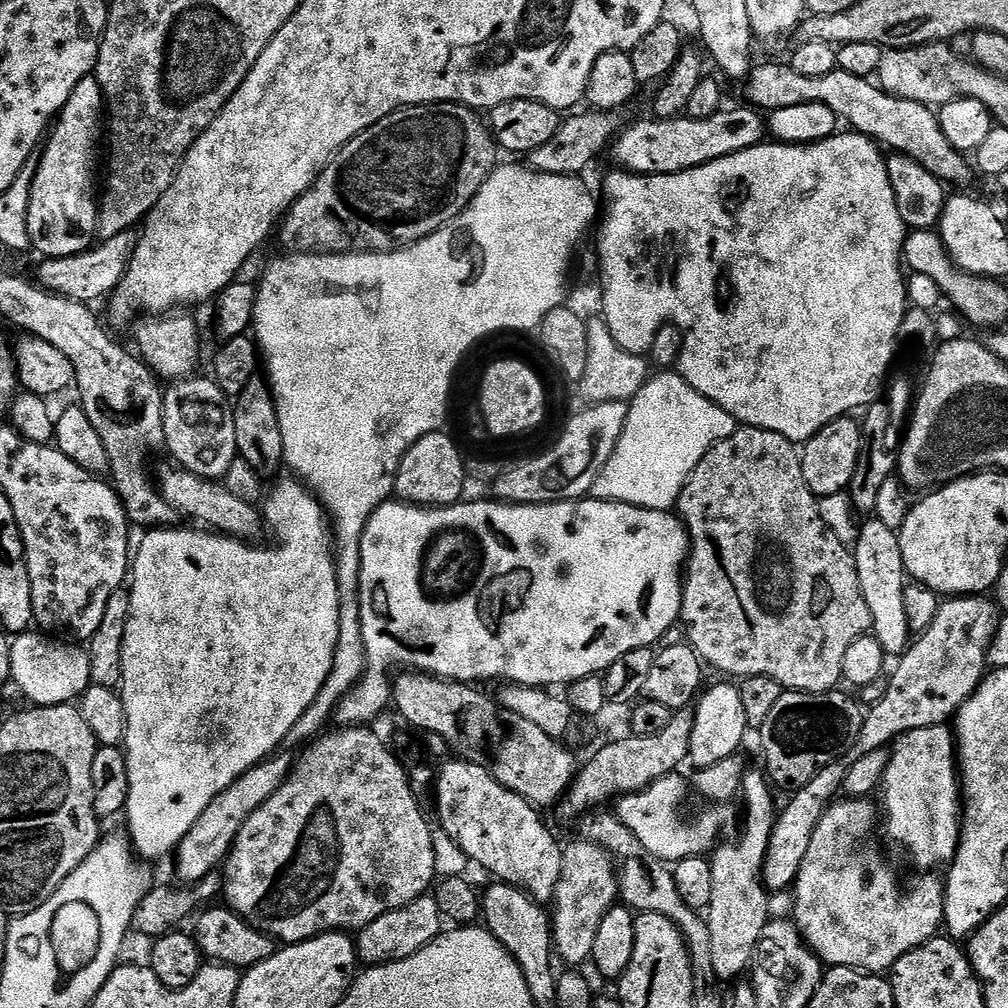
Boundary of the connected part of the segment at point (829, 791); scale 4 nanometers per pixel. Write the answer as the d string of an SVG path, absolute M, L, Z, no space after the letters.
M984 594L975 596L954 596L945 599L939 605L937 614L929 628L919 633L911 641L910 647L903 656L899 657L896 669L887 677L888 689L884 692L884 697L877 699L874 704L867 709L864 718L864 729L860 731L856 744L845 756L841 756L839 761L830 766L826 766L806 786L797 788L791 793L788 805L779 809L776 817L776 825L772 827L770 834L770 846L766 850L764 859L764 886L769 893L784 892L793 887L802 870L802 862L806 858L806 850L810 850L810 838L814 838L814 830L818 822L824 817L824 811L841 795L844 779L850 769L860 758L871 751L879 748L887 749L889 745L900 739L905 732L922 730L926 726L938 726L948 724L960 711L960 707L970 699L978 690L978 686L983 682L986 675L986 665L988 664L988 647L994 638L996 628L1000 624L1002 615L1001 609L997 607L991 599Z

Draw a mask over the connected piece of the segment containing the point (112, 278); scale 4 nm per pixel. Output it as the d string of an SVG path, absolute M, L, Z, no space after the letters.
M132 230L113 232L87 252L41 259L40 269L34 273L35 279L46 291L56 292L66 298L93 302L92 300L100 300L103 296L111 297L118 285L124 281L124 275L128 273L128 263L132 260L132 251L136 248L137 239L137 233Z

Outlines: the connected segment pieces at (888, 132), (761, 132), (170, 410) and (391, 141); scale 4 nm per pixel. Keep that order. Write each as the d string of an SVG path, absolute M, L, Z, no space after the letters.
M784 62L757 63L748 73L746 87L749 98L753 100L749 101L757 109L773 110L798 106L799 103L824 103L851 131L875 140L877 145L885 149L892 148L888 150L893 153L909 156L911 160L930 170L930 174L943 180L945 185L964 184L968 180L965 153L946 142L946 134L940 128L939 115L927 104L883 92L871 79L839 70L822 74L821 77L806 77Z
M724 106L721 107L720 111L710 114L706 118L694 118L687 114L681 114L669 120L658 120L655 118L640 120L626 129L623 127L619 131L619 134L613 139L610 146L610 153L612 152L615 162L618 163L615 165L618 165L625 171L635 172L635 174L642 176L665 176L666 174L685 172L691 168L697 168L711 160L726 158L727 156L734 155L735 152L753 148L765 139L765 117L755 107L747 107L728 108L728 106Z
M180 378L172 389L164 392L164 444L181 468L190 470L207 480L223 481L230 466L238 458L236 439L234 438L233 405L229 396L218 387L215 379L196 380L197 378Z
M449 102L446 104L412 104L409 108L399 108L386 118L370 126L362 134L358 134L346 147L341 148L324 166L323 172L316 177L313 184L292 204L278 228L280 240L285 249L292 252L310 252L313 254L323 250L325 253L334 252L396 252L399 248L408 248L417 244L422 238L434 234L451 220L455 220L468 204L476 197L478 190L486 182L486 178L498 166L496 160L498 145L492 136L492 130L482 119L479 111L473 110L466 104Z

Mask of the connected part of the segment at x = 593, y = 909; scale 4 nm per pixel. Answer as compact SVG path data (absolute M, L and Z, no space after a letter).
M576 838L573 844L563 845L562 874L558 878L554 905L556 916L551 917L552 939L555 951L565 960L565 965L580 966L594 950L594 938L598 938L598 926L602 918L614 907L620 895L618 872L605 848L589 840Z

